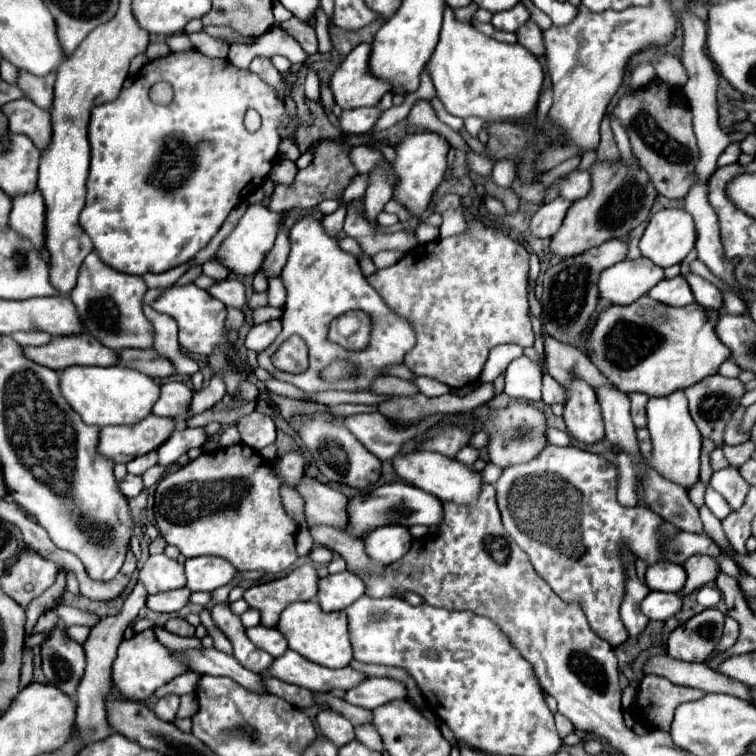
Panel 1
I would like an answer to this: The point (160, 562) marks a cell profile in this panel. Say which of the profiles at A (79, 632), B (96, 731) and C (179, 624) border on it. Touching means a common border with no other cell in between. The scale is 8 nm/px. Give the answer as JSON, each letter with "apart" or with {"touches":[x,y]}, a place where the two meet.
{"A":"apart","B":{"touches":[143,586]},"C":"apart"}

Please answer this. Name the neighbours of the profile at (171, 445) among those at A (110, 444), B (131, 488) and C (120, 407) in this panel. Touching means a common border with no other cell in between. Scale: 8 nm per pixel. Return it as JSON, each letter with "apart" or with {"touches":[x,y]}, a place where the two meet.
{"A":{"touches":[166,440]},"B":"apart","C":"apart"}

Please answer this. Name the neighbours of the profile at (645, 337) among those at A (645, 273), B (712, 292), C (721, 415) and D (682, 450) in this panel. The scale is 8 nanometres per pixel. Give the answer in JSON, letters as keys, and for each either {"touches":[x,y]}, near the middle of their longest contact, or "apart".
{"A":{"touches":[630,302]},"B":{"touches":[707,308]},"C":{"touches":[701,380]},"D":{"touches":[666,394]}}

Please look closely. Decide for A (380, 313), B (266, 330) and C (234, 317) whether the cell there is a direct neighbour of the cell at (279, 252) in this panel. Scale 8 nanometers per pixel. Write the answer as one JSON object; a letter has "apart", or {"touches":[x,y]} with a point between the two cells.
{"A":{"touches":[288,254]},"B":"apart","C":"apart"}

